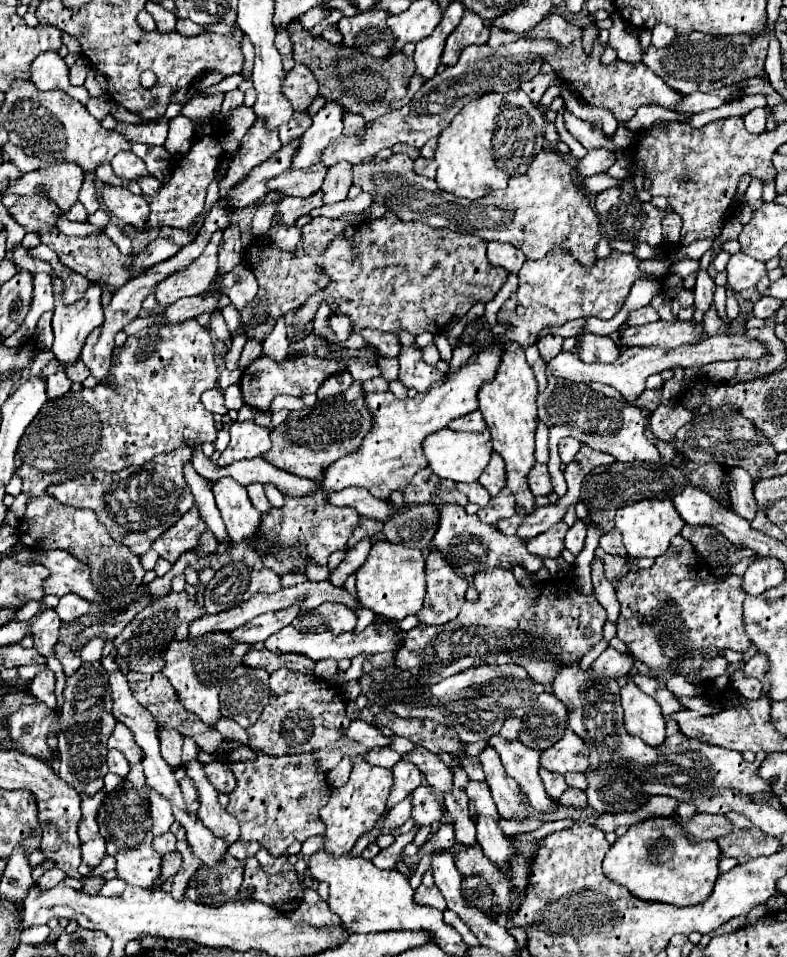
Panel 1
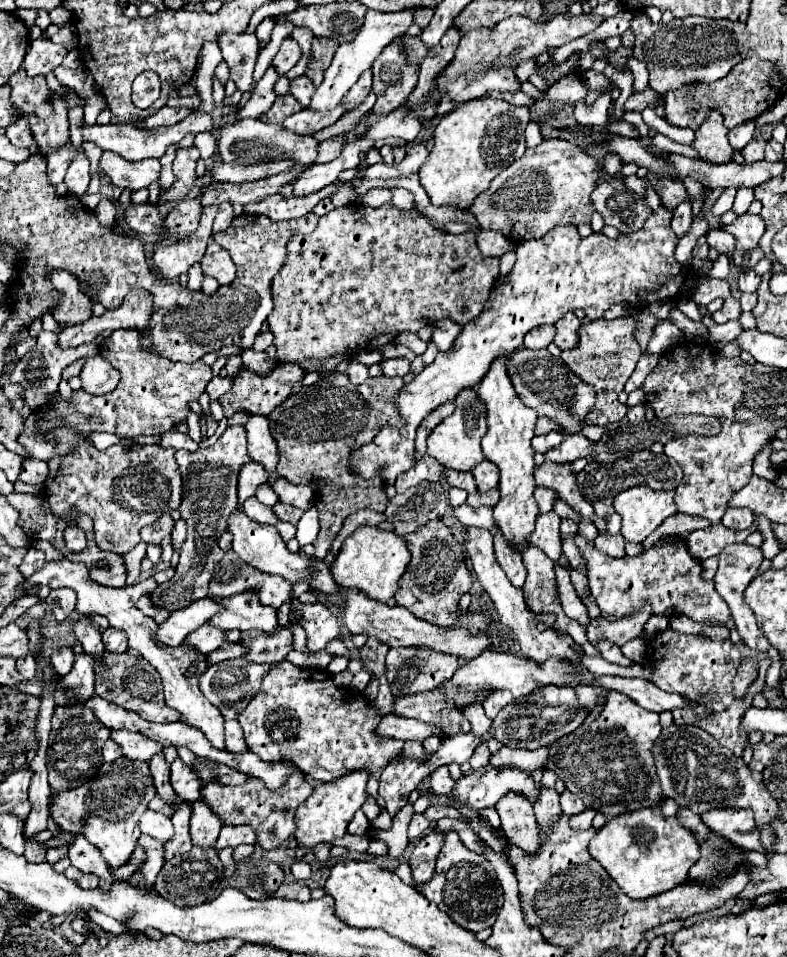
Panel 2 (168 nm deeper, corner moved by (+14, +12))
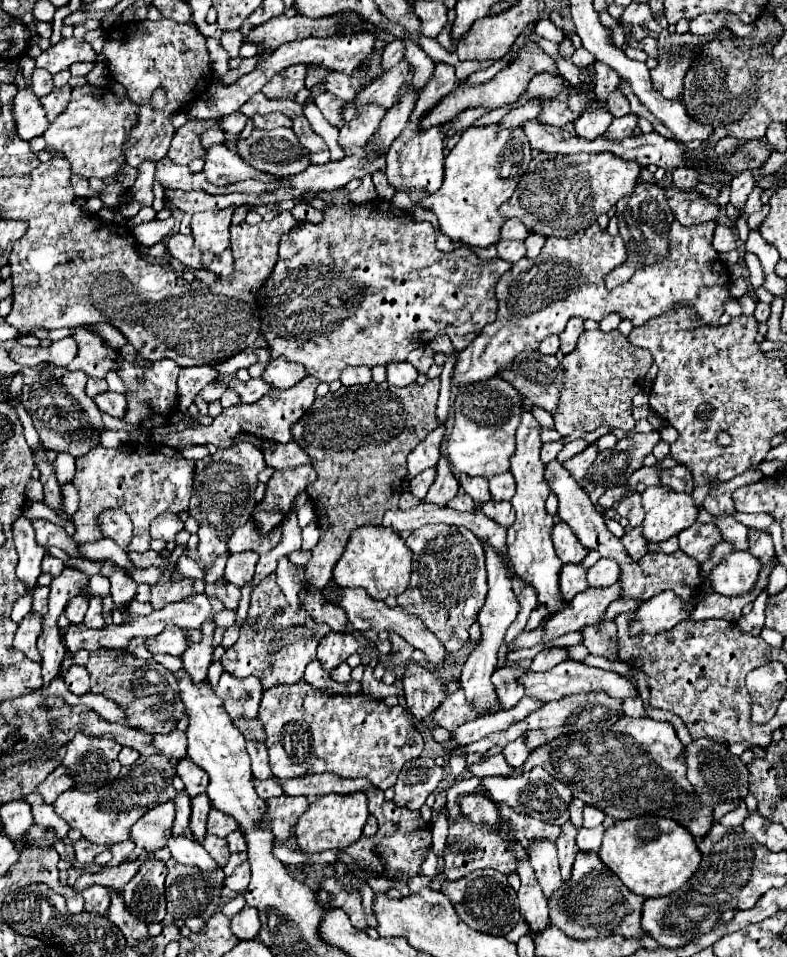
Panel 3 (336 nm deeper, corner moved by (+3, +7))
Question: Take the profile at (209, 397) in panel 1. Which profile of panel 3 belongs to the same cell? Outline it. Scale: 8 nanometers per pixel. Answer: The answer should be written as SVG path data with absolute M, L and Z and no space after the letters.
M231 379L229 381L229 387L231 389L235 389L239 395L241 395L241 399L243 399L243 403L255 403L255 401L259 401L265 393L269 393L271 391L271 385L267 383L267 381L263 381L263 379L249 379L249 381L237 381L237 379Z

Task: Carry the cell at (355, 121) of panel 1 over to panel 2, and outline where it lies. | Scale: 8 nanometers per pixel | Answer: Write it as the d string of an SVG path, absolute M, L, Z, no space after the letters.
M366 70L366 72L362 72L362 76L358 78L358 82L350 88L350 92L342 98L340 104L346 104L346 110L350 112L350 110L358 108L358 106L364 102L364 98L368 96L370 90L372 90L372 72Z

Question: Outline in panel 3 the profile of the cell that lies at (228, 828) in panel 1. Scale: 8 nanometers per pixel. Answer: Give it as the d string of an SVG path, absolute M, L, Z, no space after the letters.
M207 835L205 841L203 841L203 847L205 851L223 867L229 859L229 847L227 847L227 841L221 839L221 837L215 837L215 835Z

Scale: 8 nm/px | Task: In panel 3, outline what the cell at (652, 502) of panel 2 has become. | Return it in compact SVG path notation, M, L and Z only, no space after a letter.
M655 485L643 491L643 509L645 509L645 521L643 521L643 537L651 543L667 541L673 535L679 535L683 529L693 525L697 521L699 509L693 505L693 497L685 493L677 493L665 485Z

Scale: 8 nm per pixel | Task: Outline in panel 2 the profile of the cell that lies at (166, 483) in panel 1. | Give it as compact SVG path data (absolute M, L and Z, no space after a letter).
M84 440L68 456L56 456L48 462L44 494L54 514L72 514L72 512L88 514L94 520L96 544L102 550L126 554L140 542L142 526L154 524L162 514L168 514L178 508L178 504L182 502L182 478L178 464L174 460L174 448L162 448L154 444L132 450L122 444L114 444L104 452L100 452L94 448L90 440Z

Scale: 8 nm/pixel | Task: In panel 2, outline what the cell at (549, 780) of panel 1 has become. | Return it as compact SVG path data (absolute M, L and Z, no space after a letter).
M540 784L540 794L538 794L538 800L534 802L534 812L536 812L538 824L544 830L548 830L550 824L554 824L554 820L562 814L560 802L558 802L558 792L554 788Z

